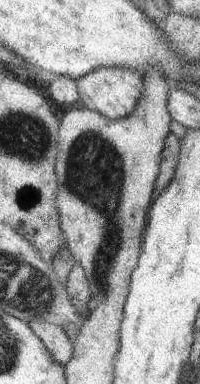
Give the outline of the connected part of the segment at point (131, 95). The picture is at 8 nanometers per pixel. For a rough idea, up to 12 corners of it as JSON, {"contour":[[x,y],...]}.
{"contour":[[127,67],[78,78],[85,107],[117,120],[134,111],[143,79]]}

